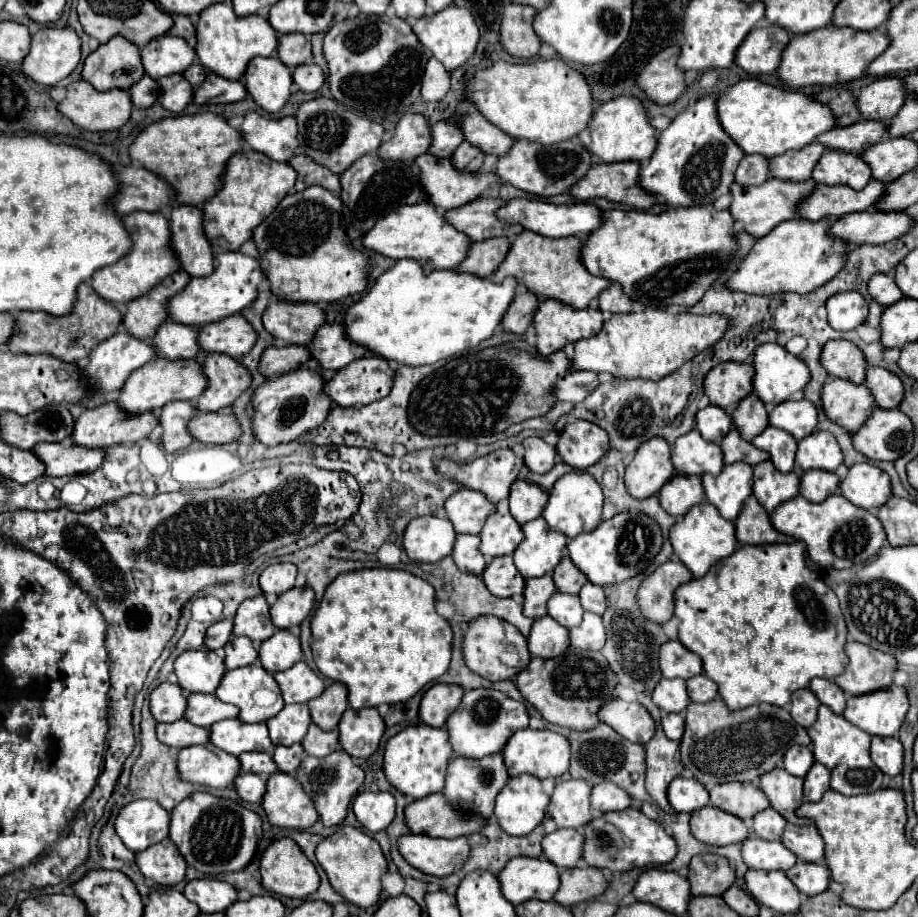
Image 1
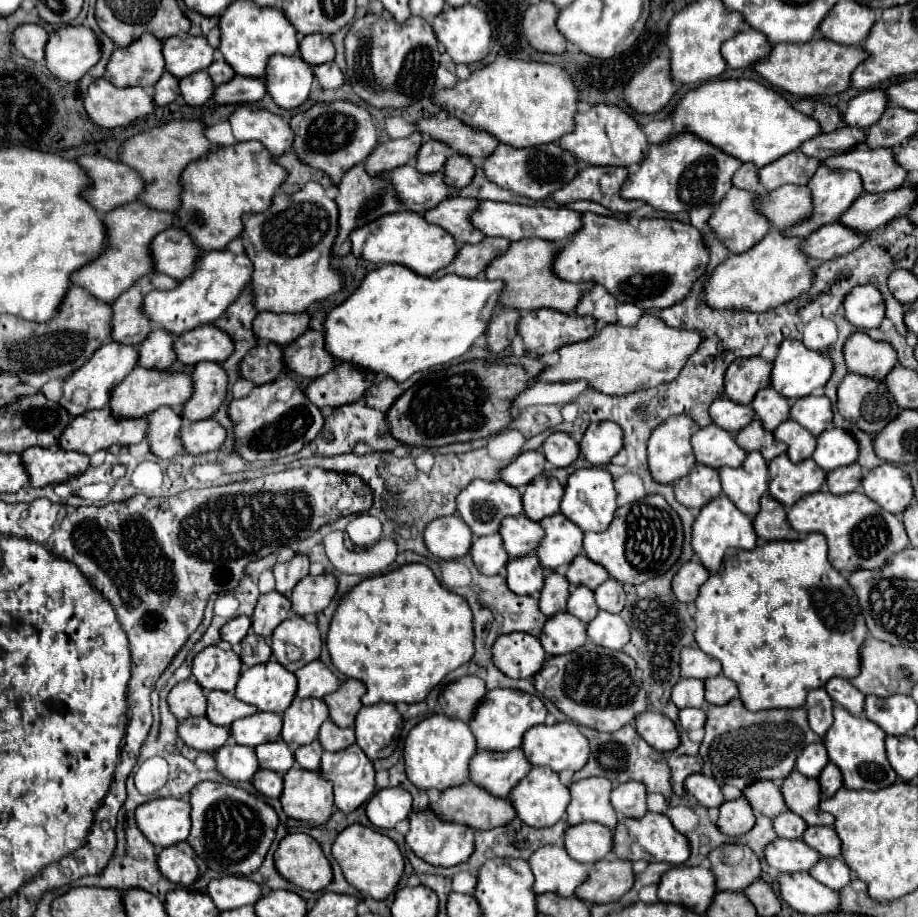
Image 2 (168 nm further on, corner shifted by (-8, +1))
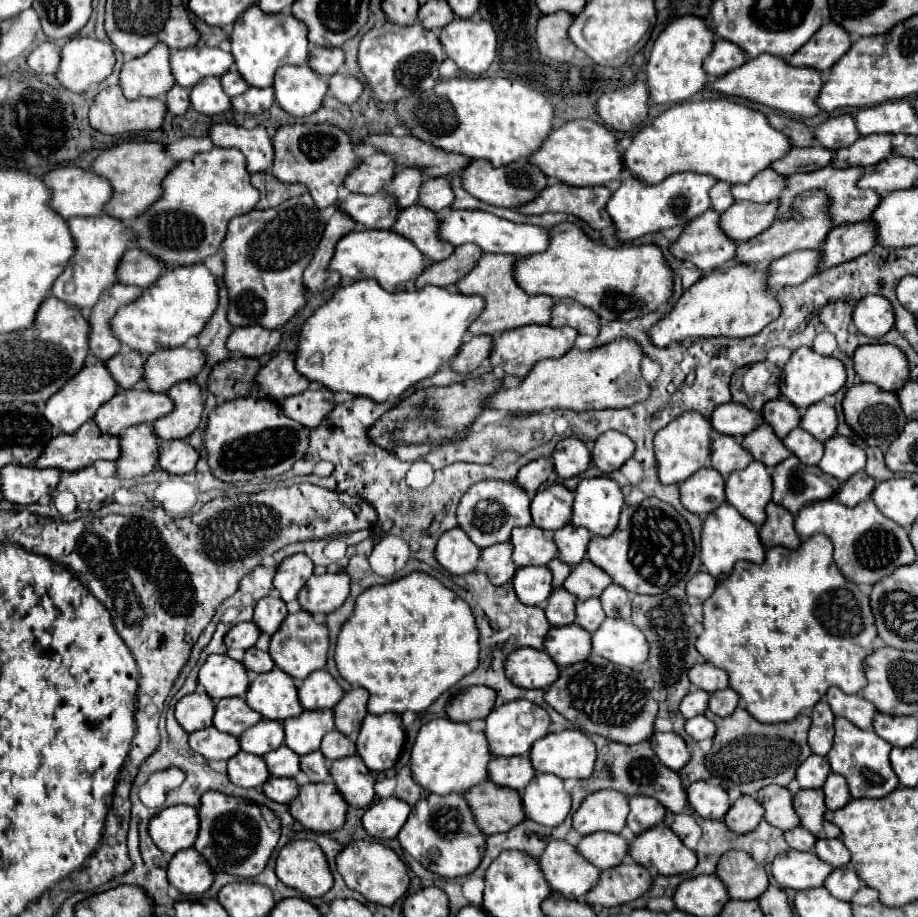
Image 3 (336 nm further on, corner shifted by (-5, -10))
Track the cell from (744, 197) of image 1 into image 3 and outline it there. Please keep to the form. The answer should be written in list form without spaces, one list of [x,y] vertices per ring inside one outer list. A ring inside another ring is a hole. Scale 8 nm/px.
[[[711,209],[687,223],[669,247],[675,259],[689,261],[699,271],[713,271],[717,265],[733,261],[735,249],[737,245],[719,229],[719,213]]]

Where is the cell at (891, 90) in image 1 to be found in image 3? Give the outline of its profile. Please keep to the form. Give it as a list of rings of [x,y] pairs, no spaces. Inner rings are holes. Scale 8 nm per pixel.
[[[839,115],[833,119],[827,119],[821,123],[815,131],[813,137],[817,145],[821,147],[831,147],[831,151],[837,151],[841,147],[849,147],[857,141],[859,133],[855,127],[855,121],[851,115]]]

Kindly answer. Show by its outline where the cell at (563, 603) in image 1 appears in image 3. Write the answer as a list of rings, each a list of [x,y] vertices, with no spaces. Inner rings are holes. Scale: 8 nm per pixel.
[[[597,597],[577,603],[577,623],[581,627],[585,627],[589,633],[597,631],[597,627],[603,623],[605,617],[607,615],[605,615],[605,611],[601,607],[601,601]]]

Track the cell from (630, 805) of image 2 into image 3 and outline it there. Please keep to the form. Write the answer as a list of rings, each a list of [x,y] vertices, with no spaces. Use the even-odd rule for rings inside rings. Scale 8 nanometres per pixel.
[[[631,797],[629,799],[631,805],[631,813],[627,817],[627,827],[639,835],[655,825],[659,825],[665,819],[665,807],[661,807],[661,803],[657,803],[657,799],[653,797]]]

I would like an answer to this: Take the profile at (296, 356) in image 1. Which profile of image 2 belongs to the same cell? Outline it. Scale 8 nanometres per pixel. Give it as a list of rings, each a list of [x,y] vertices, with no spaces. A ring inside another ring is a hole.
[[[272,342],[258,344],[240,364],[242,378],[254,380],[256,384],[274,382],[284,370],[284,348]]]

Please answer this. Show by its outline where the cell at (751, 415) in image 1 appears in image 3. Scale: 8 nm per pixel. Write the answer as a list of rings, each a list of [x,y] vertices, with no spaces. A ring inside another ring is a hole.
[[[773,399],[767,401],[761,409],[765,421],[773,427],[775,435],[781,435],[781,439],[785,439],[785,435],[789,431],[793,431],[795,427],[799,427],[801,421],[801,413],[797,407],[793,407],[791,403],[785,403],[785,399]]]

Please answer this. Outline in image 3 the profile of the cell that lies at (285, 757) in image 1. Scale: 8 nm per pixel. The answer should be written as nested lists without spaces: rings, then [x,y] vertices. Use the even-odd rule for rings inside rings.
[[[313,751],[311,755],[303,755],[301,757],[301,771],[309,777],[311,783],[321,783],[321,781],[327,781],[327,777],[329,777],[327,759],[323,757],[321,751]]]

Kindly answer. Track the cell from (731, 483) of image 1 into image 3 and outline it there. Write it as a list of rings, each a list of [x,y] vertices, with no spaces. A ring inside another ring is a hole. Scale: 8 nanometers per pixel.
[[[761,461],[749,463],[743,471],[733,471],[725,483],[727,501],[753,525],[765,523],[765,505],[771,501],[773,483],[769,469]]]

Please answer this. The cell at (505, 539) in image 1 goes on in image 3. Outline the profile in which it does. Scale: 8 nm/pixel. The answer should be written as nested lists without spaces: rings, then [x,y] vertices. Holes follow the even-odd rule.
[[[535,525],[515,527],[511,543],[515,547],[513,561],[517,567],[547,565],[551,559],[557,557],[557,545],[553,543],[553,539],[547,539],[545,531]]]

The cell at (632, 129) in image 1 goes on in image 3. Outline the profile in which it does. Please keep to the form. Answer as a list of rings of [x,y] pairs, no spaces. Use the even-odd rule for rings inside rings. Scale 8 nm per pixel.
[[[575,119],[549,131],[545,143],[541,143],[541,147],[529,155],[527,161],[533,163],[533,167],[541,167],[547,177],[555,177],[557,181],[569,183],[571,187],[605,185],[623,173],[621,153],[615,149],[615,145],[617,139],[607,127],[589,119]]]

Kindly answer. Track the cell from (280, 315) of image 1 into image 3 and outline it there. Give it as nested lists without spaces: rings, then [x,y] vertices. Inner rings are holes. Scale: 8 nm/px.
[[[235,327],[227,339],[229,353],[239,353],[243,357],[259,359],[269,355],[281,341],[281,331],[269,331],[265,327]]]

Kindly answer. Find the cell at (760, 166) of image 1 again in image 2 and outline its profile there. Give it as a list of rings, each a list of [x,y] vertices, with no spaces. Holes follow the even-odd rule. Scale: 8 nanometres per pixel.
[[[742,164],[740,170],[734,174],[732,178],[732,184],[736,188],[742,188],[742,190],[750,190],[750,192],[758,192],[760,190],[760,184],[758,184],[758,178],[756,178],[756,164]]]

